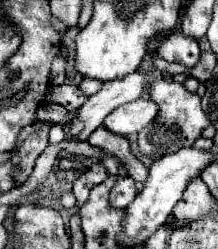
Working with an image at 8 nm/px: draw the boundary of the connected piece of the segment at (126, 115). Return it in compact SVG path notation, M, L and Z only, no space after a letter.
M140 98L130 104L124 104L116 108L108 118L104 118L104 126L116 134L138 134L142 128L146 128L154 118L158 116L158 106L150 98Z

